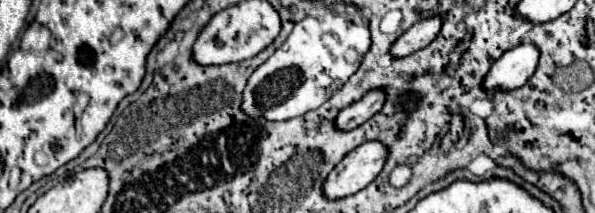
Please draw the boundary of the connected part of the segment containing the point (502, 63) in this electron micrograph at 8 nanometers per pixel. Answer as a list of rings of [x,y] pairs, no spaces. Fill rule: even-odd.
[[[521,43],[505,51],[489,69],[483,89],[487,91],[513,91],[525,85],[537,67],[539,51],[535,45]]]

